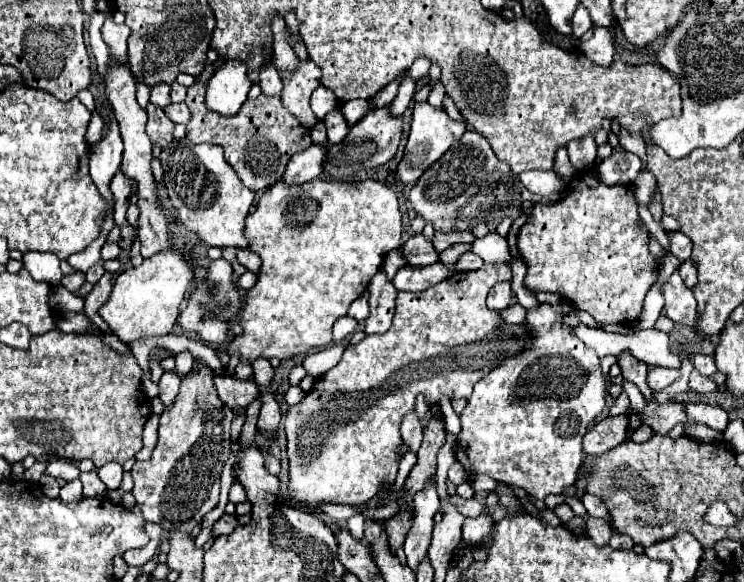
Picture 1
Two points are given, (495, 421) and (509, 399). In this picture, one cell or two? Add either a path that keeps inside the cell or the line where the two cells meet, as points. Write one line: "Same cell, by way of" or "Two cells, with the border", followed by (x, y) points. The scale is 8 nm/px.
Same cell, by way of (498, 409)

